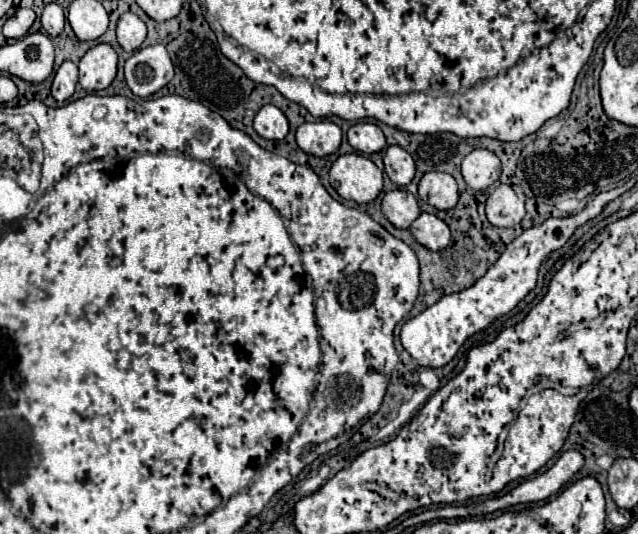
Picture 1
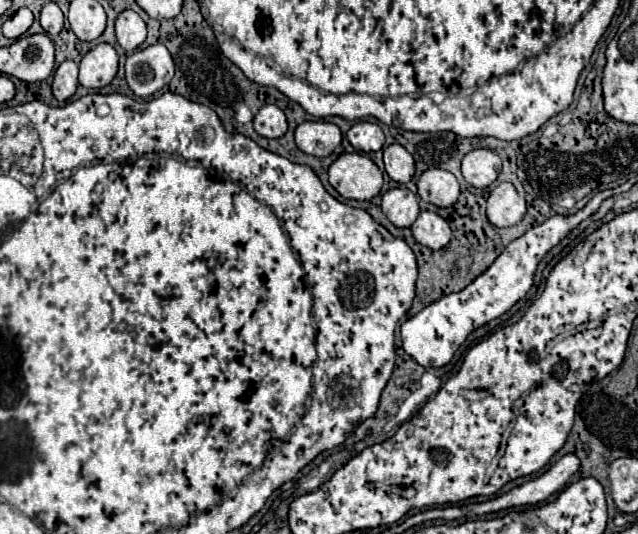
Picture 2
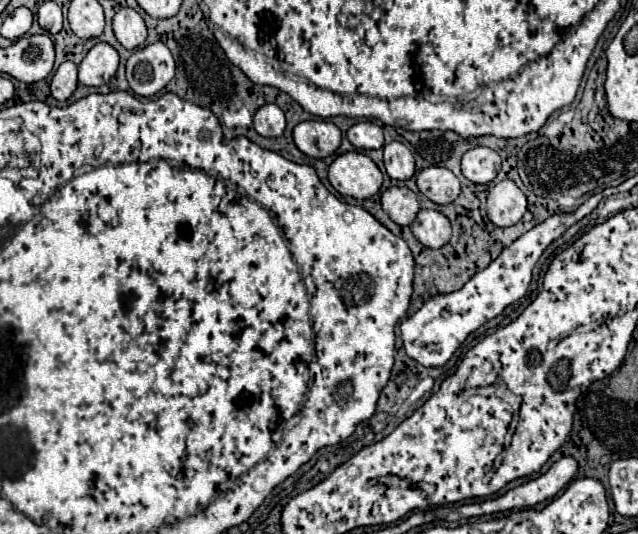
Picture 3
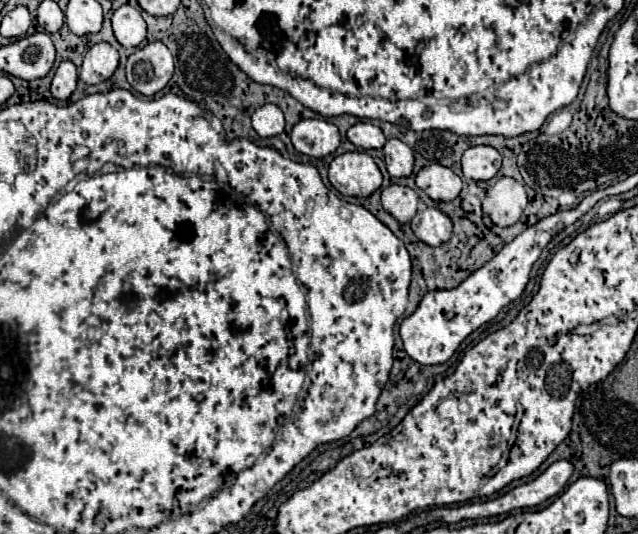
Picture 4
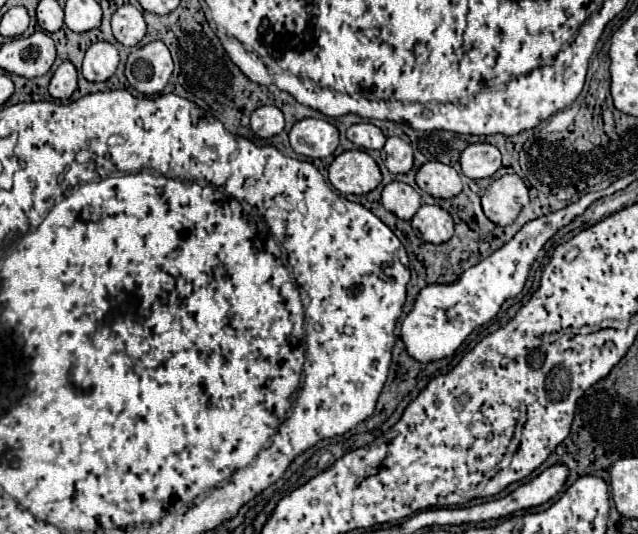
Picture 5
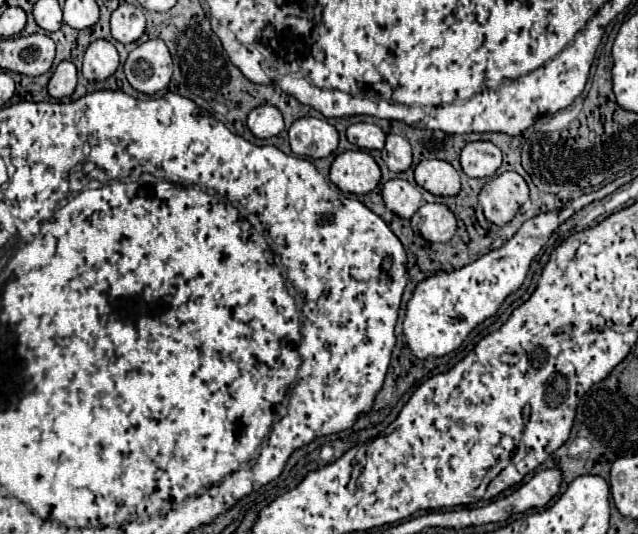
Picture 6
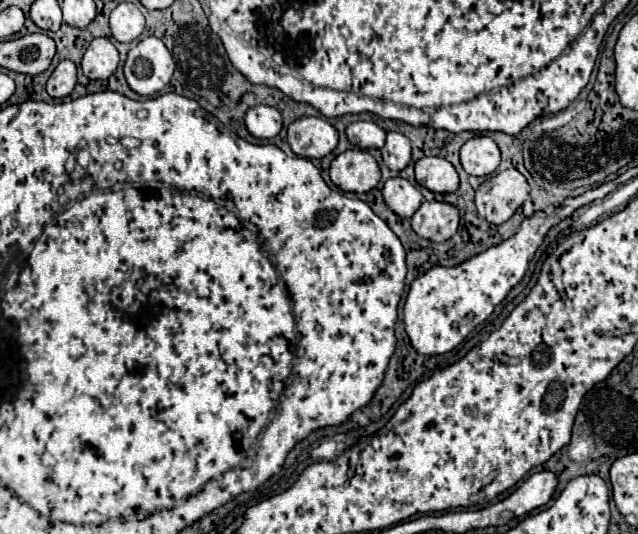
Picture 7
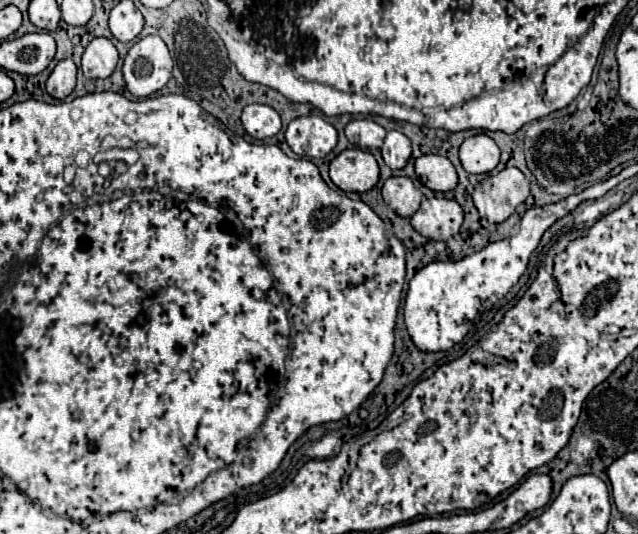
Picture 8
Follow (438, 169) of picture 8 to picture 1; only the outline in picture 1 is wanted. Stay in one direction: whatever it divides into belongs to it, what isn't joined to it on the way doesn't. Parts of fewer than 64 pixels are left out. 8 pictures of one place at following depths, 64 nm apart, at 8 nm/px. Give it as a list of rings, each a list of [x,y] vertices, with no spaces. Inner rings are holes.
[[[428,172],[418,182],[418,196],[436,210],[450,210],[458,202],[458,184],[450,174]]]

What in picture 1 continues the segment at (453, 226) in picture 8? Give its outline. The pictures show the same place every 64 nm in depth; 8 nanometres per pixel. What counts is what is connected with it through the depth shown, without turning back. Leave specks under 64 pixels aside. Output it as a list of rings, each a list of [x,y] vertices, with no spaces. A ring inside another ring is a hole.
[[[420,214],[412,226],[412,236],[428,250],[444,250],[450,244],[450,228],[434,214]]]

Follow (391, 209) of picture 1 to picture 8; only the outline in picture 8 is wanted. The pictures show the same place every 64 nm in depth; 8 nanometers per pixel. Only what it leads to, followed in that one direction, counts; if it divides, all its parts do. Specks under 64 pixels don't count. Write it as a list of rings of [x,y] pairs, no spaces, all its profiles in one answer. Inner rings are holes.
[[[392,176],[382,186],[382,198],[398,216],[410,218],[420,208],[422,192],[414,188],[410,178]]]

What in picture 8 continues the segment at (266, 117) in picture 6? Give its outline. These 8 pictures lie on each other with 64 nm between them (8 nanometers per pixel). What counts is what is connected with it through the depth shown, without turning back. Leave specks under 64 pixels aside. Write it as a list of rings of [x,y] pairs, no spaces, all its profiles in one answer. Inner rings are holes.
[[[266,104],[246,106],[244,112],[242,112],[242,124],[244,124],[246,132],[252,138],[258,138],[258,140],[272,138],[282,128],[278,112],[274,108],[270,108],[270,106],[266,106]]]

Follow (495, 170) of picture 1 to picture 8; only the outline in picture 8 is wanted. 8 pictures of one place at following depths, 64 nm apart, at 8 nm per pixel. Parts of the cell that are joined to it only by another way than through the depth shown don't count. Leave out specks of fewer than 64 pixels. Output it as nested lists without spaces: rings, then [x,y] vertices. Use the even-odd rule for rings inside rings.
[[[476,134],[462,142],[460,162],[470,174],[488,174],[498,166],[500,150],[490,136]]]

